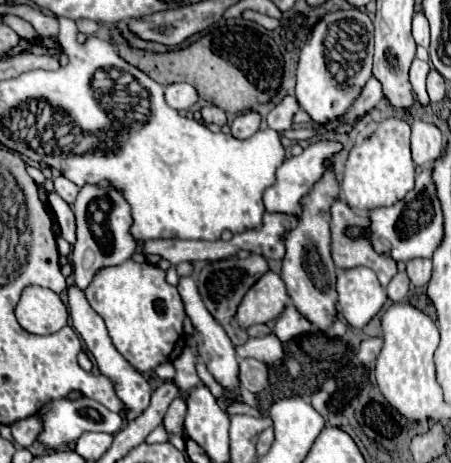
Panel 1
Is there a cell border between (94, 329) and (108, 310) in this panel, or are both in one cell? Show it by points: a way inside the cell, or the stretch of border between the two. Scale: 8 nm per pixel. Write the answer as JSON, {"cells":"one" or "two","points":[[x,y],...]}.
{"cells":"two","points":[[84,290],[88,303],[104,320],[114,347],[136,371],[142,374]]}

